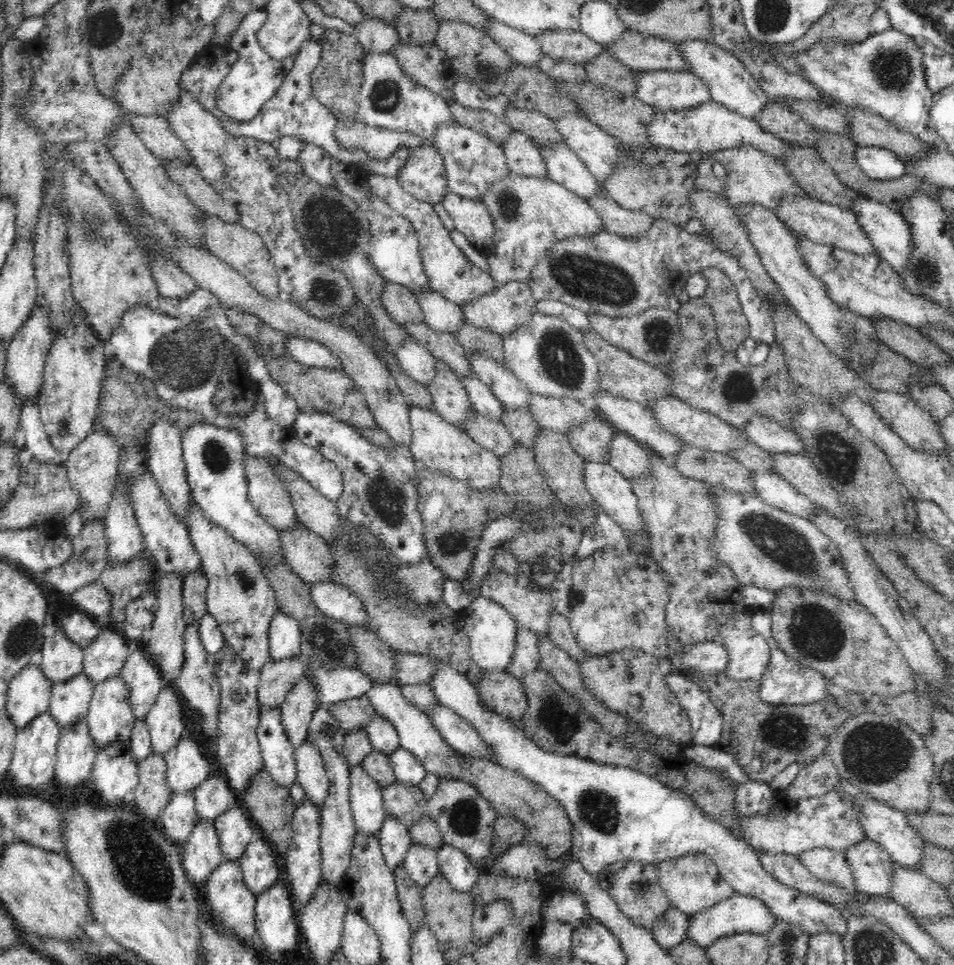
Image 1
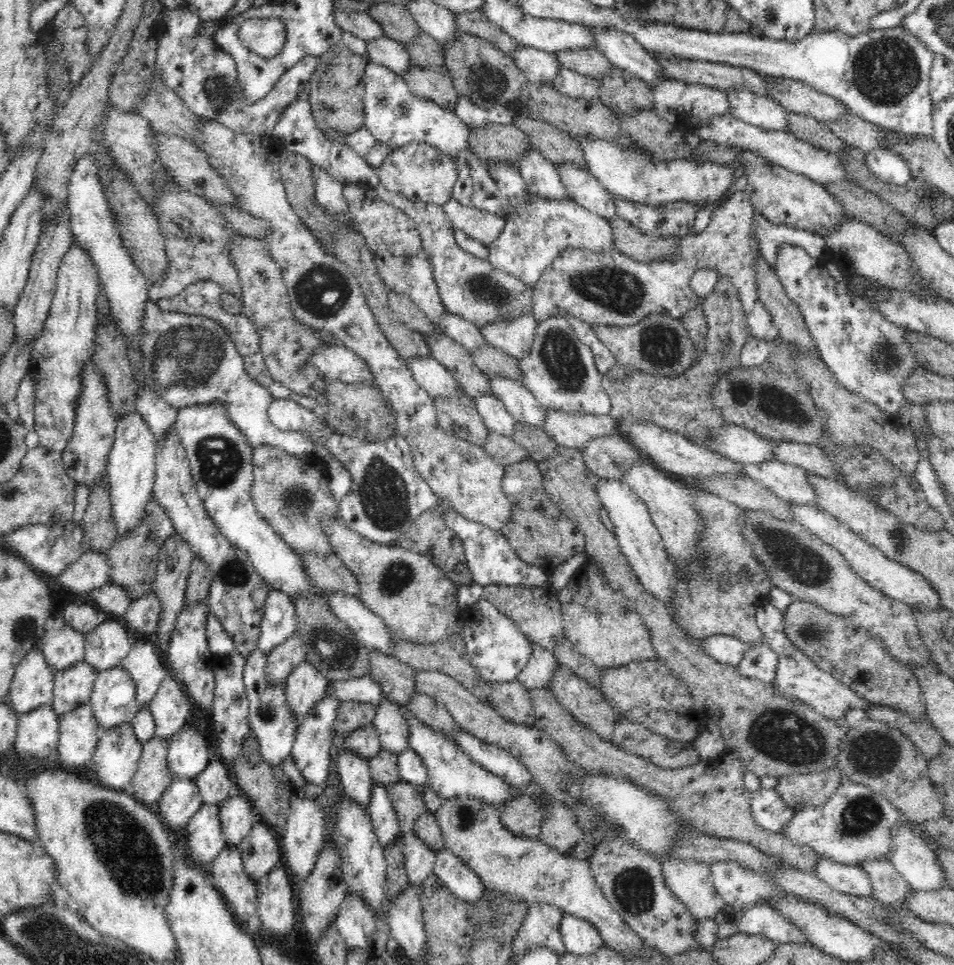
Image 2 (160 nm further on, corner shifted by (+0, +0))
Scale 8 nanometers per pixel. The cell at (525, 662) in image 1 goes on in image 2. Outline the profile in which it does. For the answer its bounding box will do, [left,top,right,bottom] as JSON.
[517,645,558,692]

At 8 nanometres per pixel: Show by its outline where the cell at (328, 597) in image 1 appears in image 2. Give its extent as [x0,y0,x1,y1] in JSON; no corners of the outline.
[325,592,395,656]

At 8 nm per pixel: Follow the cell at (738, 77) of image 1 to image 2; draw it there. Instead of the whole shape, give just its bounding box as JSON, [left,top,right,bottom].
[726,90,789,132]

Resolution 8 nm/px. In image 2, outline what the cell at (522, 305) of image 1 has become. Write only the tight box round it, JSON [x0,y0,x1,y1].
[480,312,538,361]

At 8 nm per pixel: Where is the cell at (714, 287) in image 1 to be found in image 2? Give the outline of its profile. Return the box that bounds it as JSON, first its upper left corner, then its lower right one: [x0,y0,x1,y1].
[602,276,751,446]

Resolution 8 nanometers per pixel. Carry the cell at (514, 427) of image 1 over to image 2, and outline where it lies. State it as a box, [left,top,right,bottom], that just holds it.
[512,422,556,463]

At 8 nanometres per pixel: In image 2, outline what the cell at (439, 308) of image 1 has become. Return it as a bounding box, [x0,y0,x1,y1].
[440,312,485,354]

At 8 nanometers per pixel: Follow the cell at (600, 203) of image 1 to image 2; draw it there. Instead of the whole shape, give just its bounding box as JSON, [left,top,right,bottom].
[608,217,678,263]

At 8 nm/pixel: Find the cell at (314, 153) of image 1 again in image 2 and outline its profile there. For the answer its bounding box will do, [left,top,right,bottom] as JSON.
[312,166,349,218]

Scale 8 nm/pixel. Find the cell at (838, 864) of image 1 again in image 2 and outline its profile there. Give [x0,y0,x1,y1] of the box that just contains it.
[815,855,873,898]

